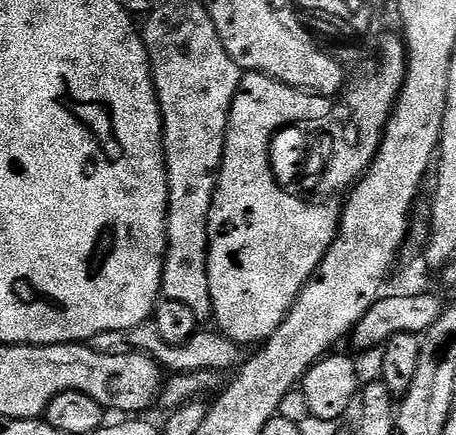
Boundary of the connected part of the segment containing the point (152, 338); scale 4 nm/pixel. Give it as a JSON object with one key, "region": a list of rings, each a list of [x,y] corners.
{"region":[[[151,324],[136,326],[131,330],[120,330],[119,332],[100,333],[90,339],[89,344],[93,350],[103,352],[104,354],[125,354],[130,350],[145,353],[153,359],[162,369],[172,373],[193,373],[195,371],[222,372],[227,368],[231,370],[240,367],[245,360],[240,345],[230,341],[224,334],[211,330],[204,332],[199,330],[193,334],[192,339],[185,345],[173,346],[167,344],[165,340],[158,334],[158,330]]]}

